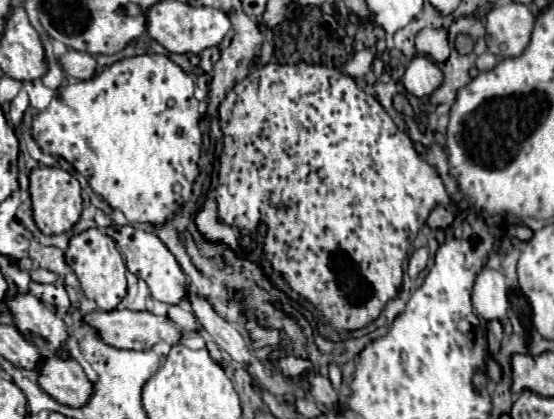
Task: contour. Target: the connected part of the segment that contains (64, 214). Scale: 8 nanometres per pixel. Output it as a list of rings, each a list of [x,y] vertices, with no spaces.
[[[36,166],[30,172],[30,198],[36,226],[48,236],[68,232],[82,214],[82,188],[78,180],[62,168]]]

